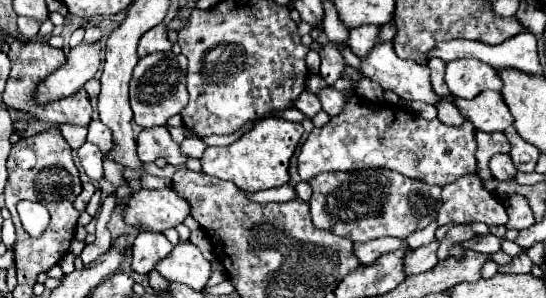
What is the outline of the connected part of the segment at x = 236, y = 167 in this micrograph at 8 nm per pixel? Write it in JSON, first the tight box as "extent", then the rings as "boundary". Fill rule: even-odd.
{"extent":[201,116,303,192],"boundary":[[[275,116],[263,118],[251,132],[241,136],[231,146],[209,146],[201,158],[201,170],[209,176],[231,180],[241,192],[259,192],[283,186],[289,182],[289,160],[299,146],[301,136],[303,126],[299,122],[289,122]]]}

